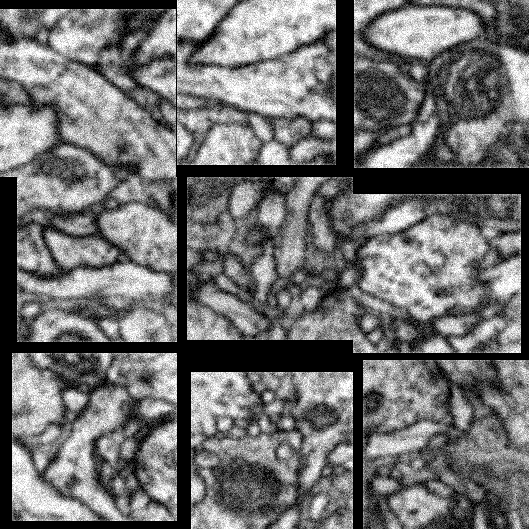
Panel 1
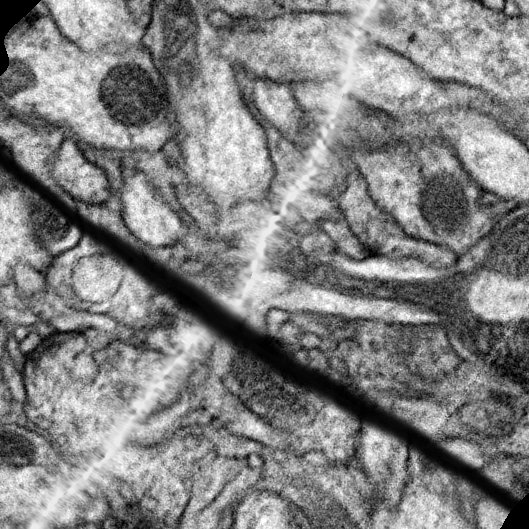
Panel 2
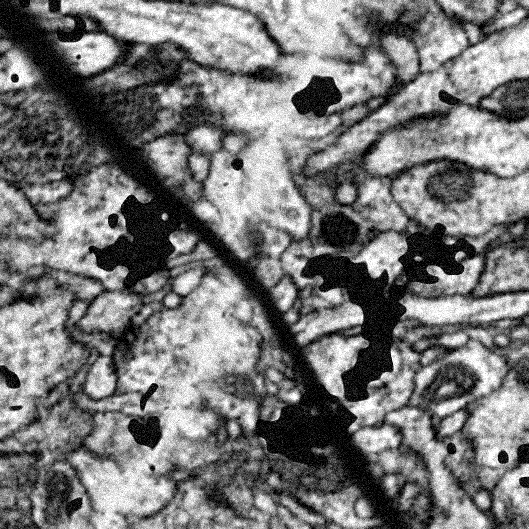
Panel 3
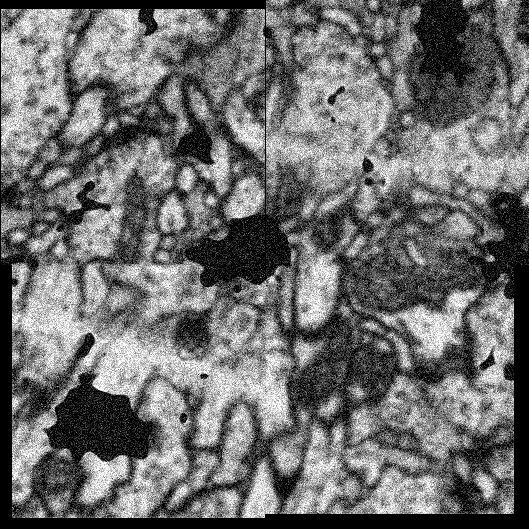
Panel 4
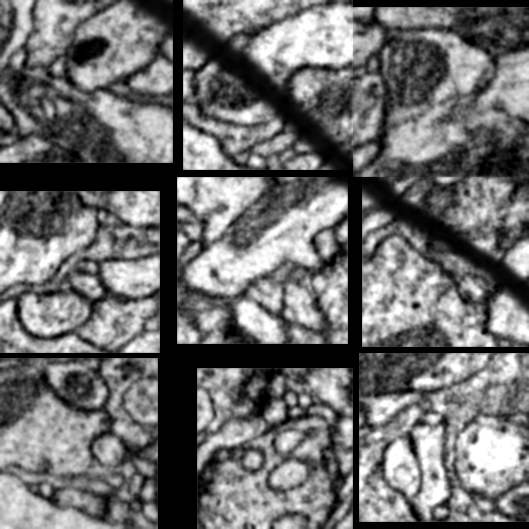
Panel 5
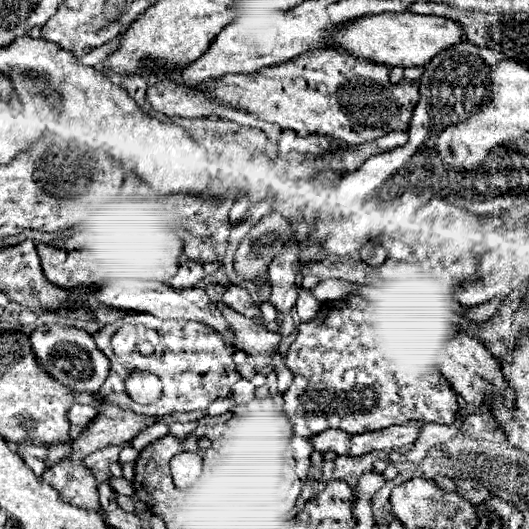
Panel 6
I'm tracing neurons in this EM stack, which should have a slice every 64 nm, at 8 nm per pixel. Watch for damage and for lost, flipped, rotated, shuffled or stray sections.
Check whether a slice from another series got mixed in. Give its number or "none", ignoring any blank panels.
none

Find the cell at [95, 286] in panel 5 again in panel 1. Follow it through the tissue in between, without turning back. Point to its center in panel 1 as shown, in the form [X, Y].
[82, 224]

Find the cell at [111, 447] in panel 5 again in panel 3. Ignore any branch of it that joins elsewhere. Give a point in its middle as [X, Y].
[451, 425]

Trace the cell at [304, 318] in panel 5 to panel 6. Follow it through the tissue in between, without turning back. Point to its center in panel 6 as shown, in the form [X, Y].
[282, 274]

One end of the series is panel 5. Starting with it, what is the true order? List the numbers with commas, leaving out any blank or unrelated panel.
5, 2, 6, 1, 3, 4

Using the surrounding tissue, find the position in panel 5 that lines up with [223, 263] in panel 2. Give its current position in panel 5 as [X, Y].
[229, 225]

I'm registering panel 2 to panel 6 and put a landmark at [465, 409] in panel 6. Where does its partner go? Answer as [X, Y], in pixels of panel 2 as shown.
[358, 461]

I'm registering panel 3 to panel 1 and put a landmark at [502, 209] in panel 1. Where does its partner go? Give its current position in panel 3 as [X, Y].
[53, 162]

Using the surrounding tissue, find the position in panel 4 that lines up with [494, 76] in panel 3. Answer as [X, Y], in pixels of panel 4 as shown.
[36, 452]

